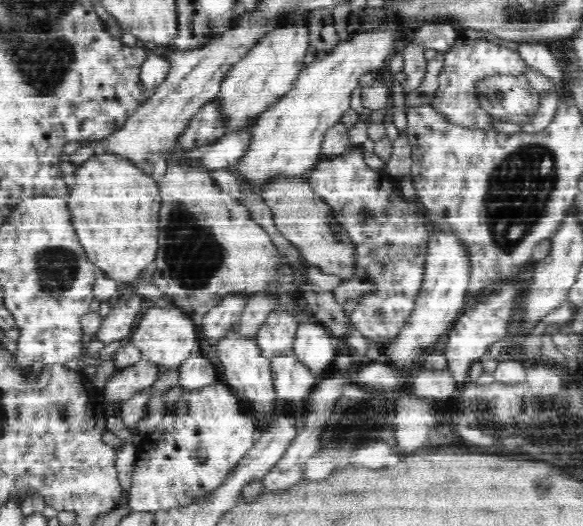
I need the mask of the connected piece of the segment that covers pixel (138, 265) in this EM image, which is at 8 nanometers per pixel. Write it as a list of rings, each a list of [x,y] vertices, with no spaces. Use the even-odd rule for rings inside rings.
[[[105,154],[85,161],[75,180],[68,207],[89,262],[122,285],[141,281],[139,274],[155,260],[159,248],[160,183],[128,160]]]

